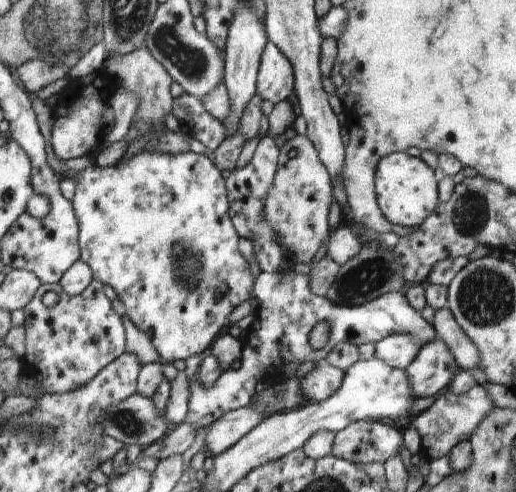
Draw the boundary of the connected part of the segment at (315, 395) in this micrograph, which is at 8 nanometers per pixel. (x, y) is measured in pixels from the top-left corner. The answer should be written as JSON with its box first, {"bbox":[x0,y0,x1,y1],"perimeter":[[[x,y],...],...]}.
{"bbox":[300,359,345,402],"perimeter":[[[321,359],[318,365],[300,380],[300,389],[306,402],[321,402],[330,398],[339,387],[345,372],[342,369],[331,366],[325,359]]]}

